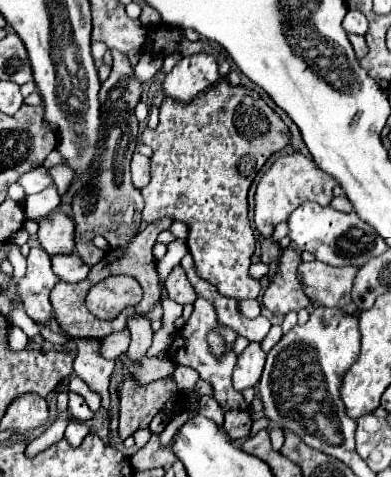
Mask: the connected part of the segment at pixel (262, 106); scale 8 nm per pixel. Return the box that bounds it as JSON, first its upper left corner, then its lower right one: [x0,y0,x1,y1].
[141,79,291,299]

